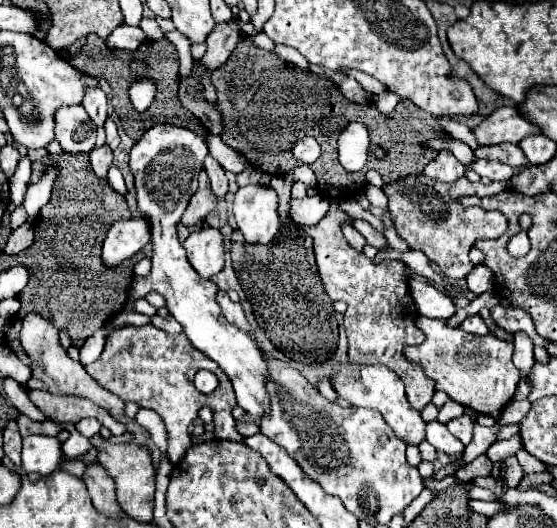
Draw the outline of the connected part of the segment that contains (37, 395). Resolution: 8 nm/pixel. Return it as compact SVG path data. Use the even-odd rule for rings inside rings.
M27 391L33 405L45 413L45 417L61 423L77 423L79 419L95 417L101 421L103 427L107 427L113 435L123 435L125 425L119 423L115 417L111 417L103 407L95 407L89 399L83 399L79 395L51 395L47 391Z

